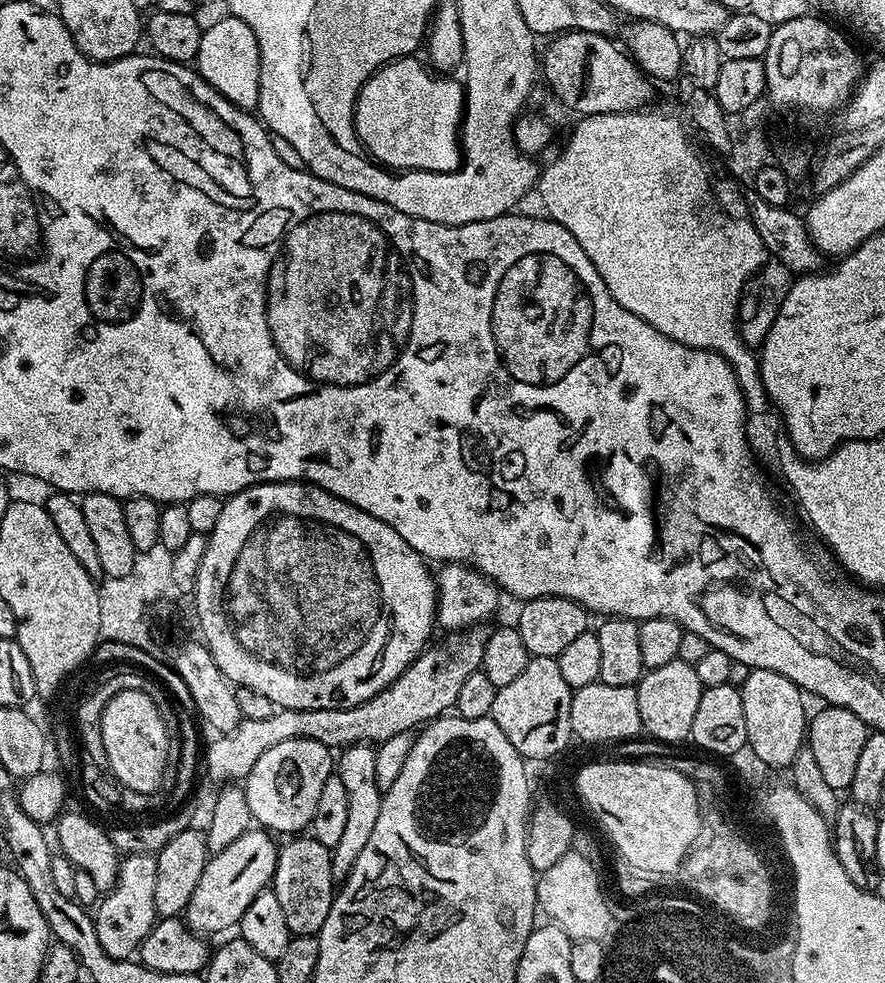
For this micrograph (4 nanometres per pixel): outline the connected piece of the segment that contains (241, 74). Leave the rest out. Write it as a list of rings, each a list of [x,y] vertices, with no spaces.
[[[231,14],[224,16],[202,30],[203,36],[194,66],[199,75],[229,102],[244,111],[253,111],[259,107],[260,93],[261,58],[258,54],[257,38],[242,19]]]

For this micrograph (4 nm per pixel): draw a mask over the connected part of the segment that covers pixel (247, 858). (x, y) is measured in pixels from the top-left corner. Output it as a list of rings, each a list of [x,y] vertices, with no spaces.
[[[249,830],[242,834],[242,838],[234,838],[234,842],[226,846],[226,850],[209,855],[208,864],[202,870],[202,878],[198,878],[198,886],[194,886],[194,894],[190,894],[186,909],[186,923],[193,932],[224,932],[227,928],[235,929],[239,925],[242,914],[246,914],[246,906],[250,906],[254,897],[271,885],[272,875],[276,872],[278,844],[271,838],[273,839],[267,831]]]

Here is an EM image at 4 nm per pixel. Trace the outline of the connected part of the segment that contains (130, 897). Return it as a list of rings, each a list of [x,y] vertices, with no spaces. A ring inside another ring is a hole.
[[[146,852],[125,855],[120,861],[116,885],[95,905],[94,919],[98,942],[102,942],[102,950],[106,950],[110,958],[127,960],[135,957],[146,934],[150,934],[156,924],[158,917],[154,906],[155,877],[155,855]]]

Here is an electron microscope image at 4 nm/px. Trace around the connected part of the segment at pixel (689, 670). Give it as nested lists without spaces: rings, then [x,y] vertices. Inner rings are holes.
[[[681,660],[666,662],[666,666],[649,668],[640,678],[640,683],[635,685],[638,694],[638,714],[642,714],[644,723],[643,731],[649,732],[656,740],[665,740],[668,744],[676,744],[679,740],[687,741],[692,734],[694,714],[698,714],[698,698],[702,698],[704,688],[698,682],[695,667]]]

